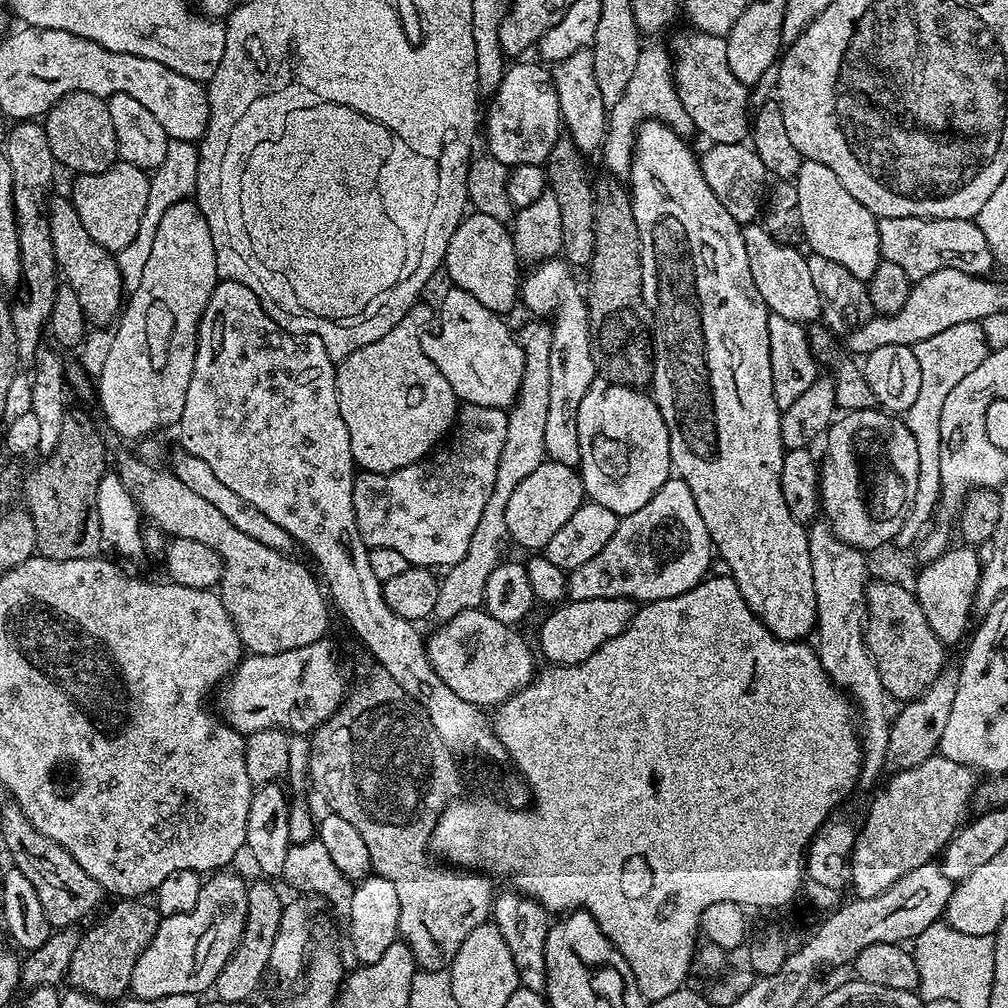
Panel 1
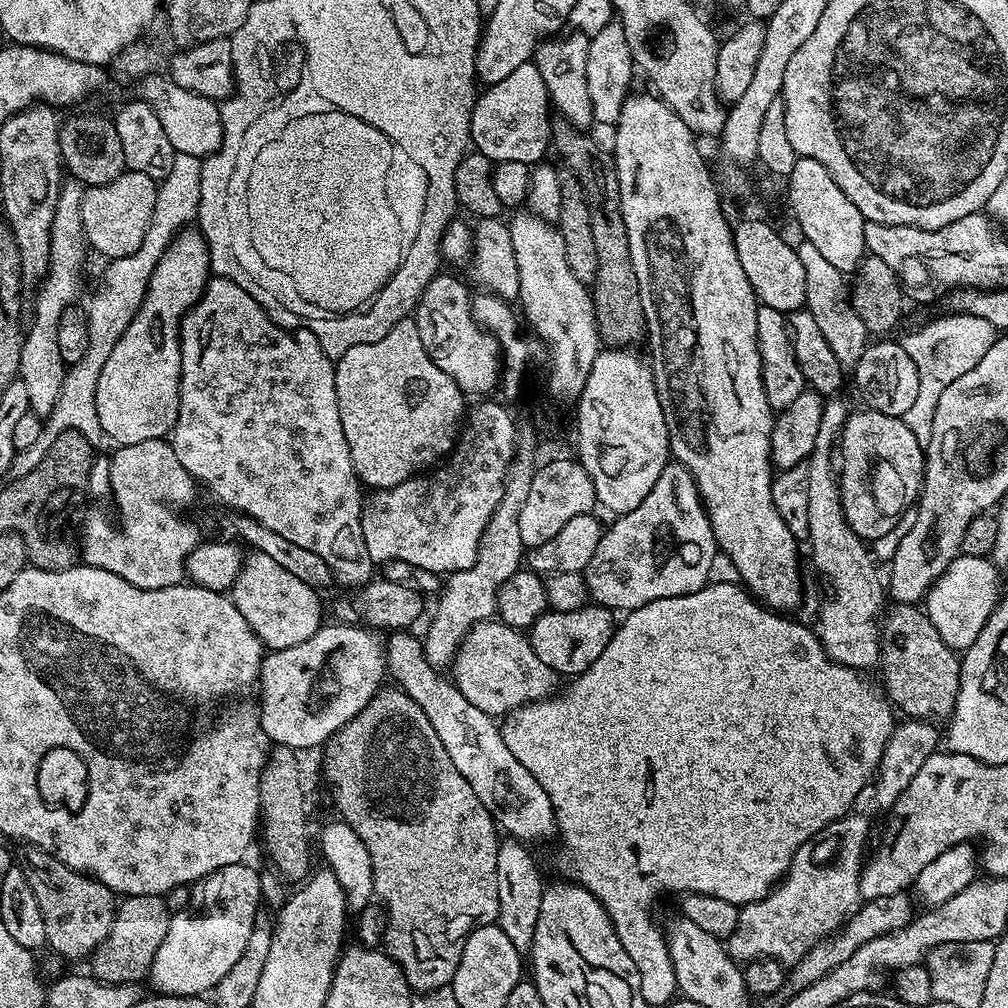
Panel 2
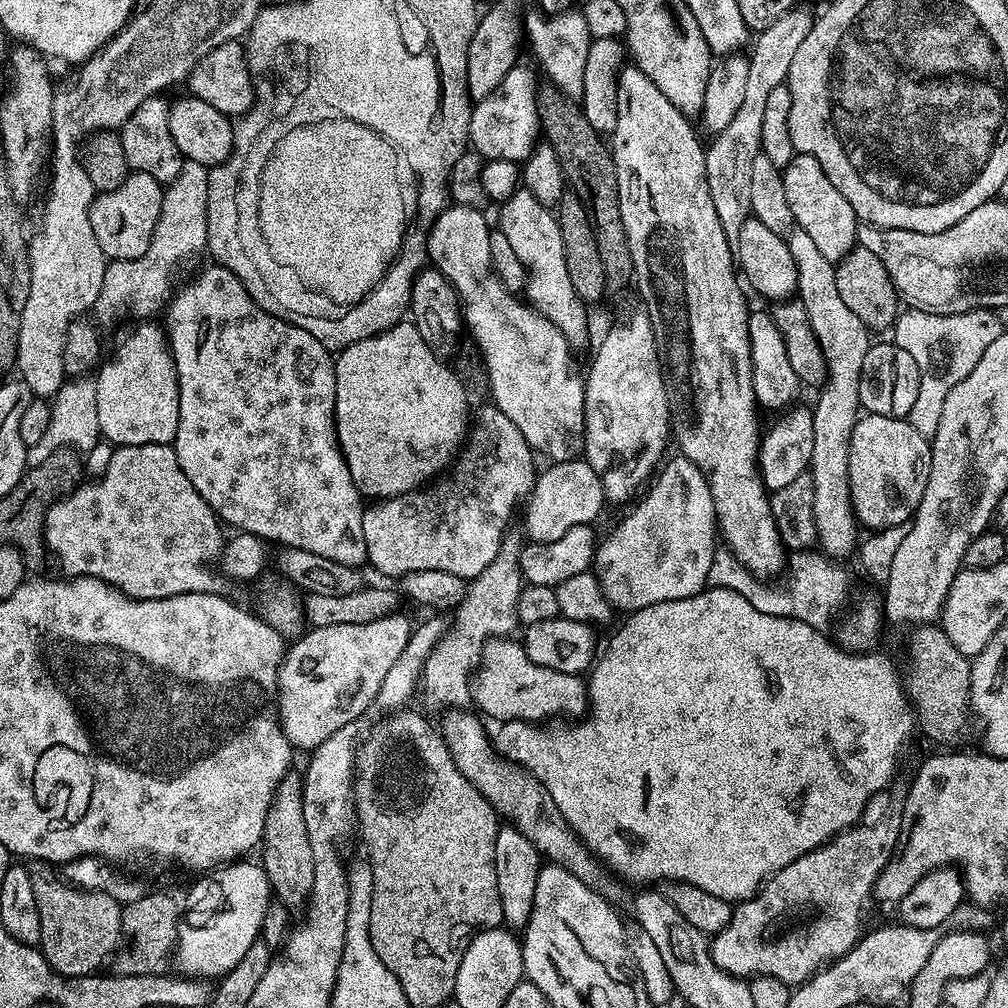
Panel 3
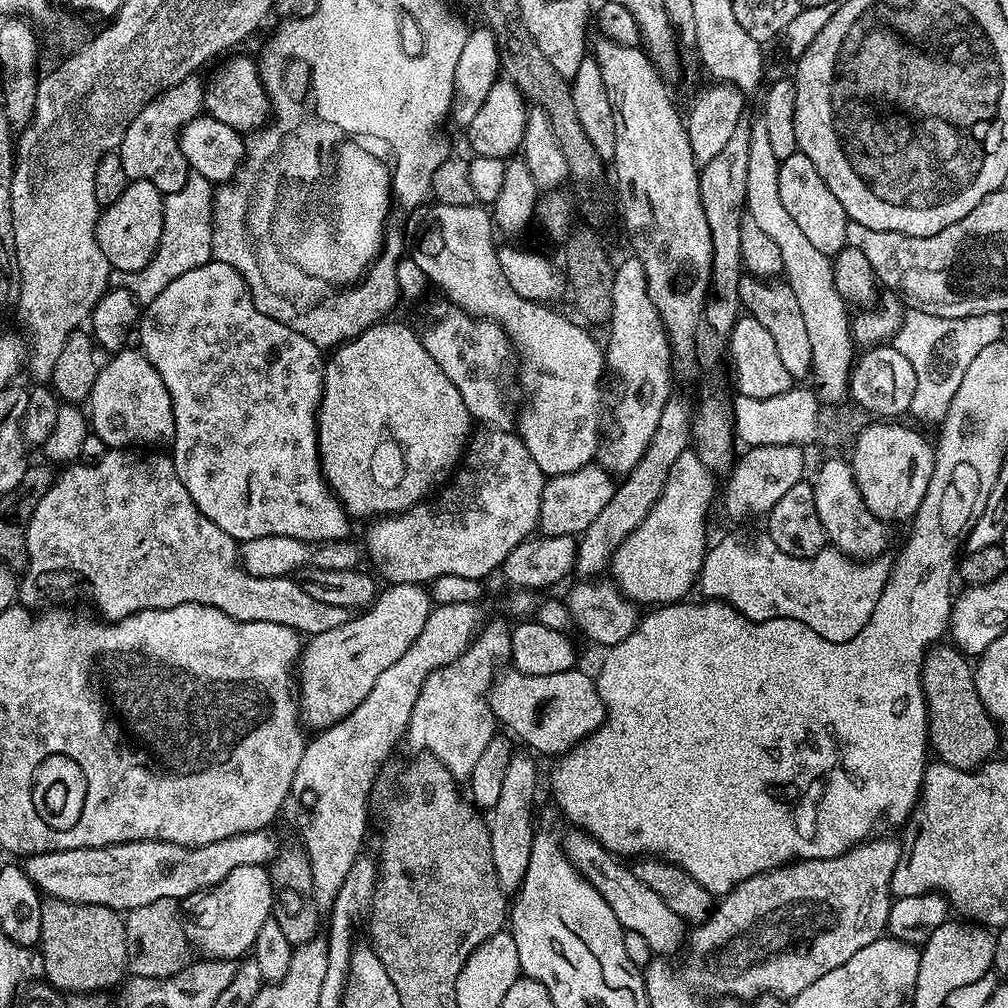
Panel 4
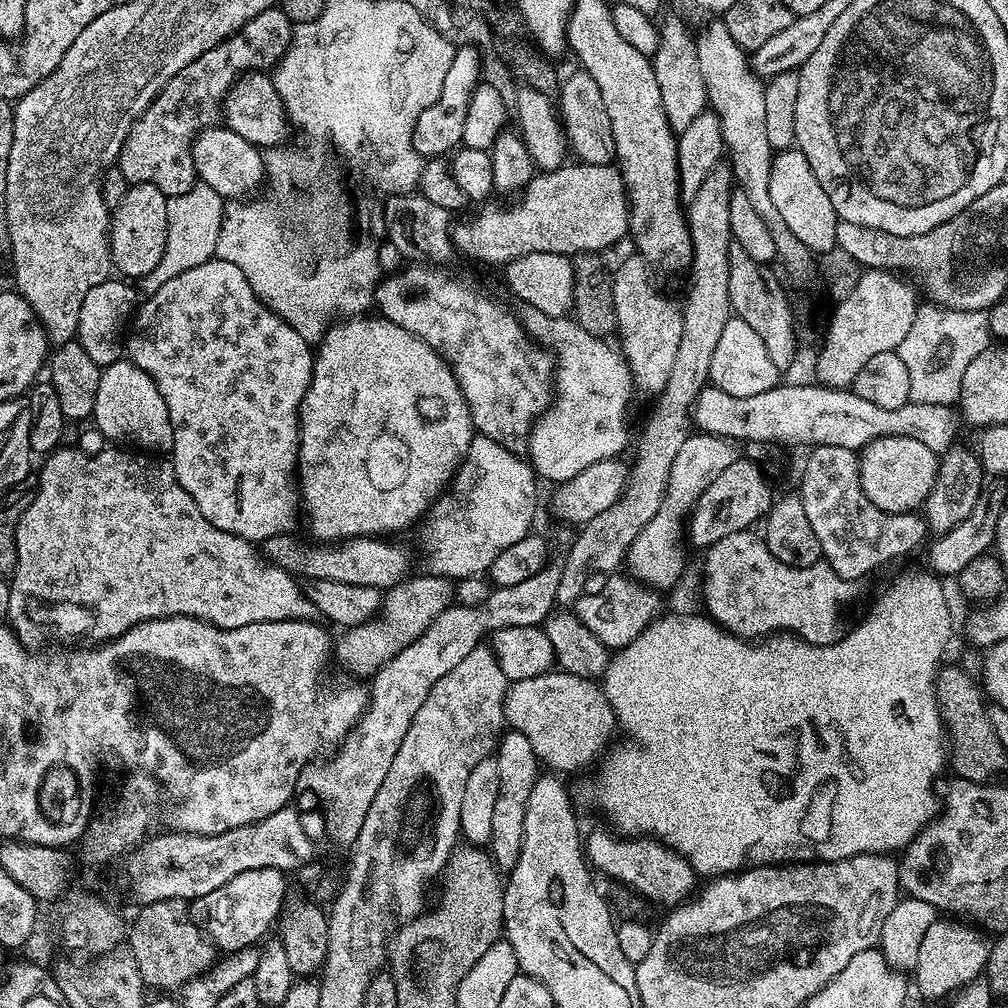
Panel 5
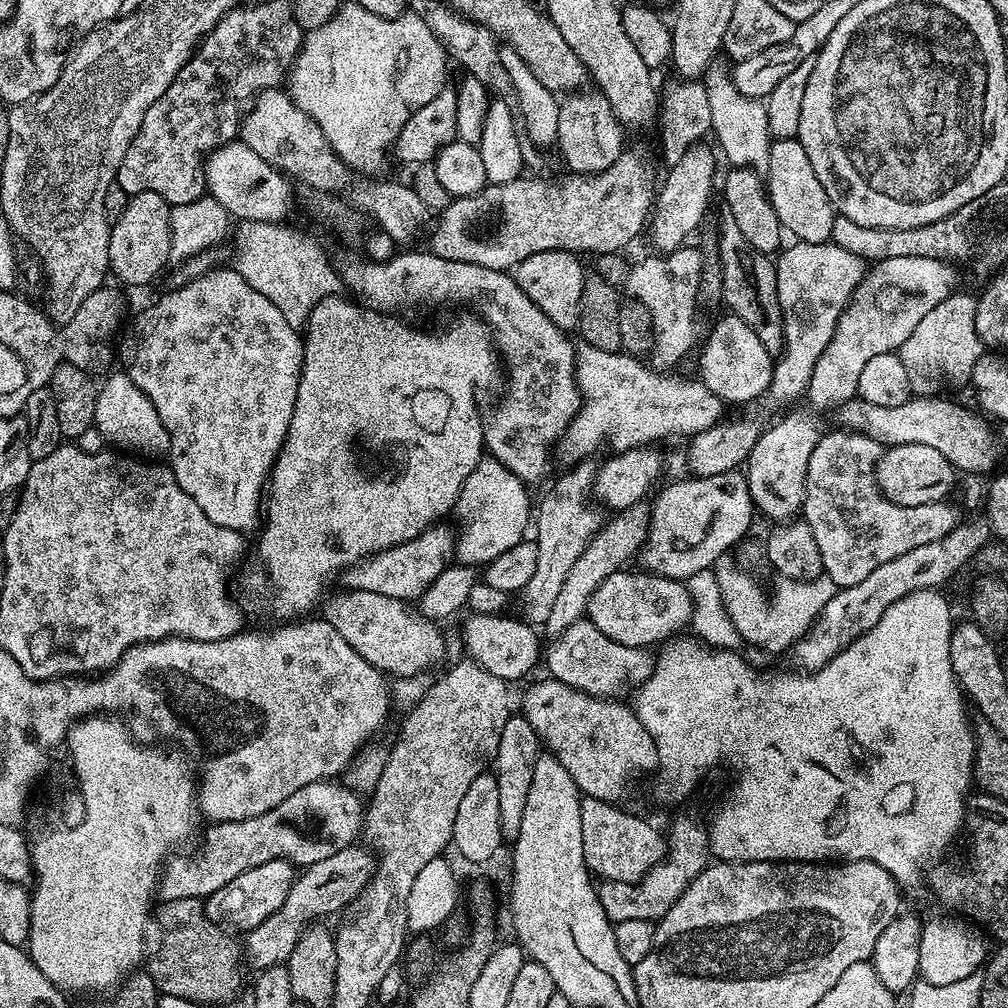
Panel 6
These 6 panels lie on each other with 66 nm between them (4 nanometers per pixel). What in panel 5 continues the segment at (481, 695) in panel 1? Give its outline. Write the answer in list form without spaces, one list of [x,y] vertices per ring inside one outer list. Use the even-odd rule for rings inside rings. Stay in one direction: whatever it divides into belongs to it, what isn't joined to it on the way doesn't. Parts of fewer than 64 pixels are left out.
[[[549,670],[544,675],[529,680],[511,681],[508,693],[504,696],[504,719],[511,731],[521,732],[526,734],[526,738],[530,738],[530,746],[541,765],[548,767],[549,764],[552,767],[549,769],[560,774],[576,772],[579,768],[591,769],[613,743],[612,735],[618,732],[616,715],[603,687],[595,679],[575,676],[573,672],[559,670]]]

